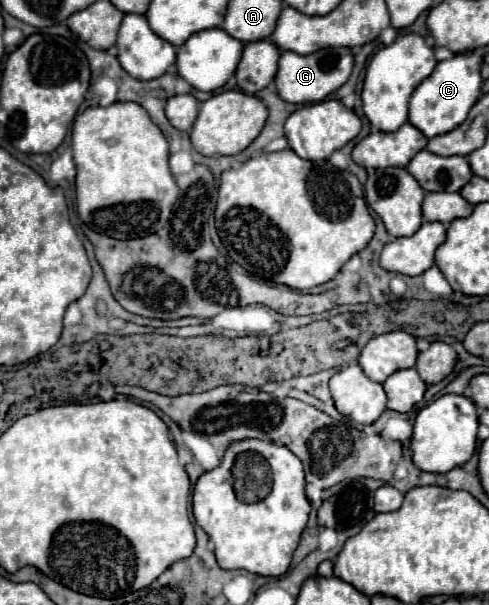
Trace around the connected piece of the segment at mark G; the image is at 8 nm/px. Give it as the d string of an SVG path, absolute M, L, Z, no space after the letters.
M323 48L313 54L301 56L297 52L283 52L279 58L279 70L275 74L275 86L279 96L285 102L309 104L321 102L331 92L341 88L353 70L353 52L351 48Z

